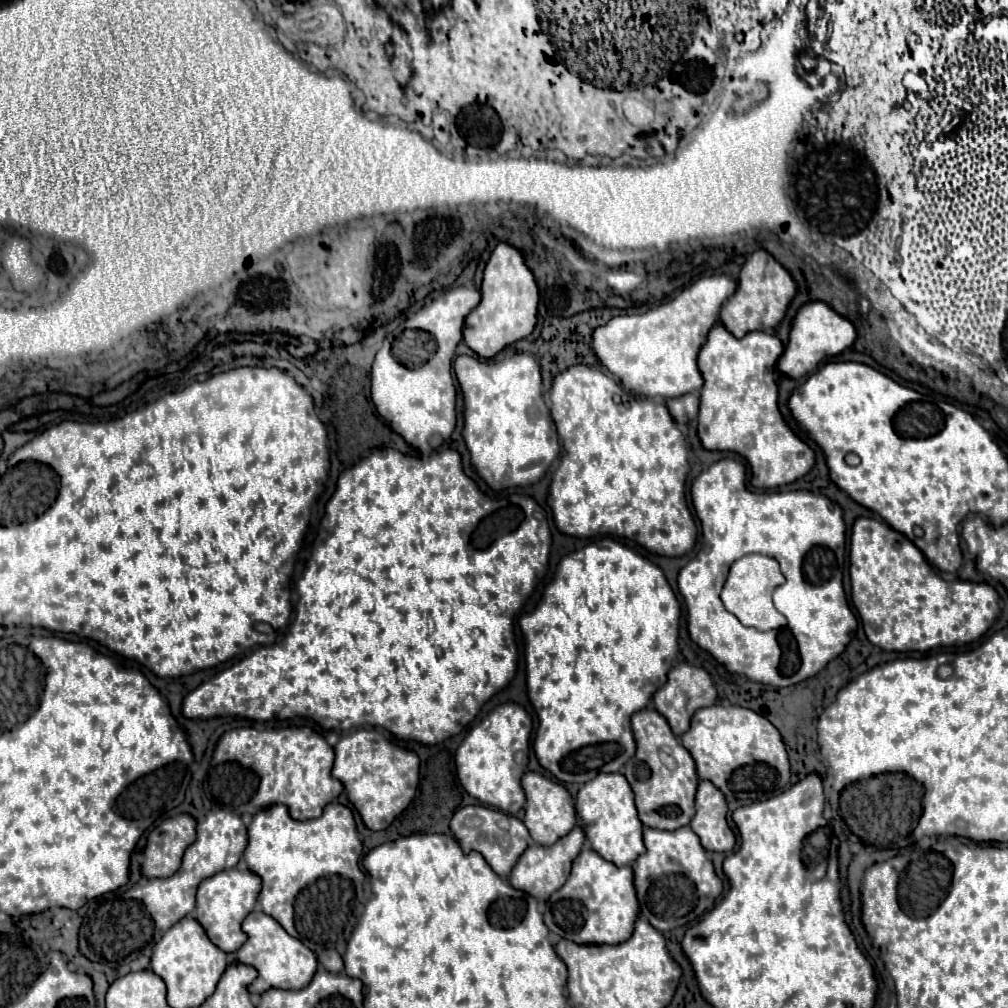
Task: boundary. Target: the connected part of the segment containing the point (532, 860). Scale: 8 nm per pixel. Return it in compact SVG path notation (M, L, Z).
M577 825L565 837L557 839L557 843L553 843L553 845L545 847L545 845L535 843L535 845L527 847L527 851L521 855L521 859L517 861L517 865L511 871L511 877L509 877L511 885L537 899L547 899L567 881L567 877L571 873L571 863L577 857L577 853L581 851L583 843L585 843L585 831L581 825Z

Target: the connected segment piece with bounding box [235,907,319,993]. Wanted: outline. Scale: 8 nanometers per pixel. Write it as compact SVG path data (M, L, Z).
M259 907L243 921L243 931L249 935L245 945L237 951L235 959L247 963L259 971L259 977L251 983L251 993L263 993L271 987L279 989L303 989L309 985L317 971L317 957L299 939L293 939L273 917L265 915Z

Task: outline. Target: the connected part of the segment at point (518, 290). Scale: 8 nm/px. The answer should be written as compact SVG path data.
M499 243L495 247L483 271L481 295L481 303L465 319L463 339L477 355L489 359L497 355L505 345L527 337L537 323L539 287L519 249L509 243Z

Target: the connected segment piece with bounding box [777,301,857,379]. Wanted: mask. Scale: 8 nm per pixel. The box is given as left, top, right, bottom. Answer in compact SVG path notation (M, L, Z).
M811 301L799 309L799 313L793 321L791 333L789 333L789 343L783 351L777 367L785 375L799 379L799 377L811 373L823 359L843 353L847 347L853 345L855 337L857 337L855 325L847 317L839 315L831 305L827 305L823 301Z

